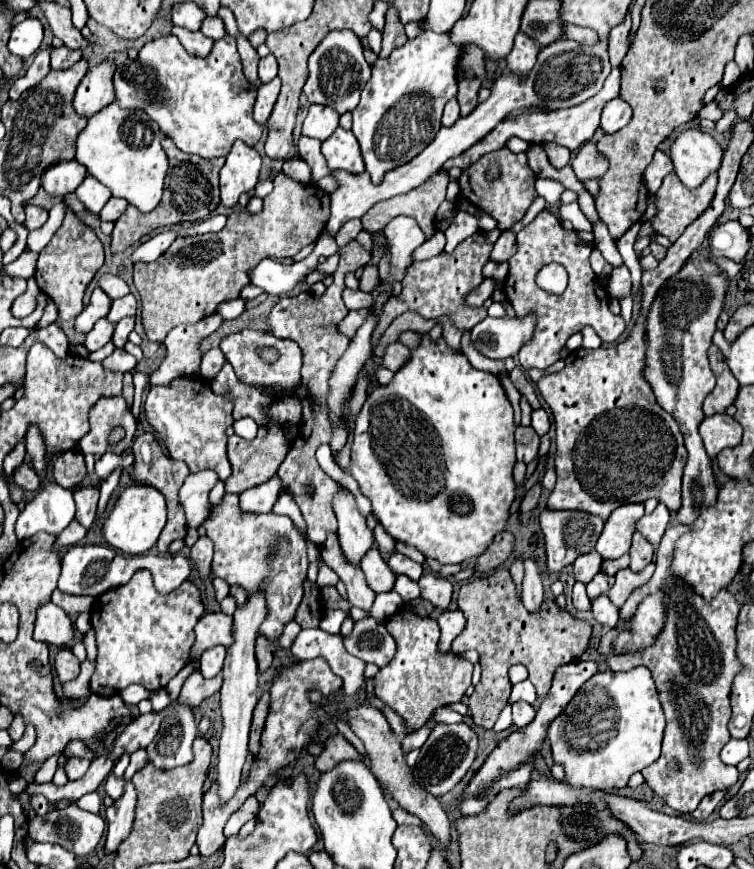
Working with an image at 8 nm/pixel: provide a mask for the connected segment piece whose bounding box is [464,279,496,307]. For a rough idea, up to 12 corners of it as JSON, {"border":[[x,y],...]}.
{"border":[[484,279],[464,299],[470,307],[482,307],[494,291],[494,281]]}

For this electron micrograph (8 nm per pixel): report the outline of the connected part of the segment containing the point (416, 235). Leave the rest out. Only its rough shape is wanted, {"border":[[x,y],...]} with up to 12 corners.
{"border":[[404,215],[386,225],[392,277],[402,279],[412,251],[426,241],[416,219]]}

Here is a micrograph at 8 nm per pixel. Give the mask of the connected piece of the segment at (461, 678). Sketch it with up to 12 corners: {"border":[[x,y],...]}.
{"border":[[408,607],[386,629],[394,659],[376,695],[409,734],[460,701],[472,663],[440,655],[438,623]]}

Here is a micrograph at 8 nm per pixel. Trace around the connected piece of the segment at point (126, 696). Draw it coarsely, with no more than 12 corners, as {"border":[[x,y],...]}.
{"border":[[130,685],[118,695],[126,705],[138,705],[150,693],[140,685]]}

